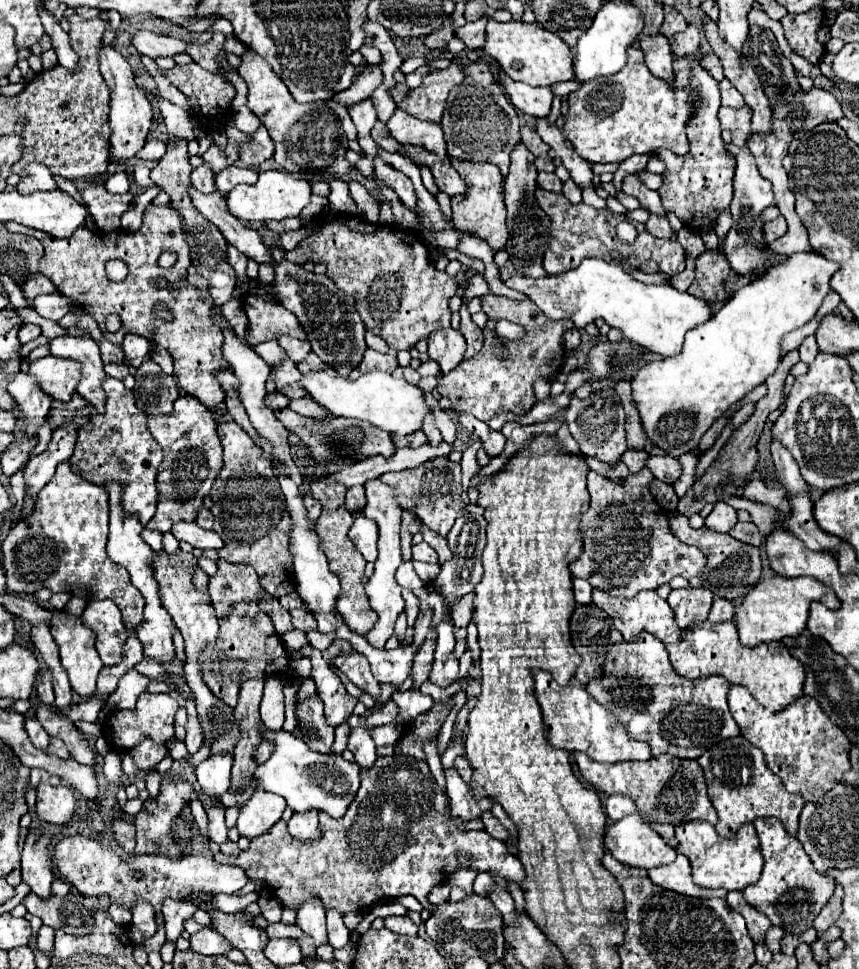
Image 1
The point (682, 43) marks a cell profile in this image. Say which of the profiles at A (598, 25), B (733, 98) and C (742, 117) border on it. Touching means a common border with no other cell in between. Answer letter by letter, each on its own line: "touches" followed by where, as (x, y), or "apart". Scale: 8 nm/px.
A: apart
B: apart
C: apart

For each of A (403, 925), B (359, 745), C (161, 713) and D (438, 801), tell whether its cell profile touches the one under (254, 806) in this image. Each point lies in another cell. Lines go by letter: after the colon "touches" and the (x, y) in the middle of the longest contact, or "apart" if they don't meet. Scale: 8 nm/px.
A: apart
B: apart
C: apart
D: touches (265, 832)

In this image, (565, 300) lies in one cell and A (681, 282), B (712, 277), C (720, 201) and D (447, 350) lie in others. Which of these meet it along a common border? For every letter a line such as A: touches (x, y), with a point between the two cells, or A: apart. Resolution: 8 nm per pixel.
A: touches (677, 289)
B: touches (698, 298)
C: apart
D: apart

